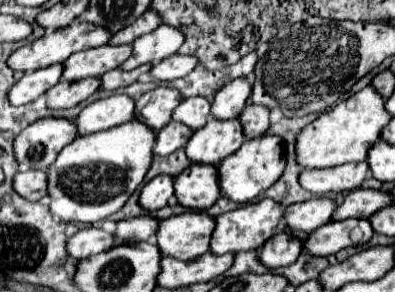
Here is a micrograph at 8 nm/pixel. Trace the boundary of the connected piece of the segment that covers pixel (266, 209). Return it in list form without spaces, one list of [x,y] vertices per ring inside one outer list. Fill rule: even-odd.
[[[263,198],[251,204],[245,204],[233,212],[225,212],[217,218],[217,228],[211,240],[213,254],[227,254],[227,252],[243,252],[243,250],[259,250],[271,236],[273,230],[283,220],[283,206],[271,198]]]

